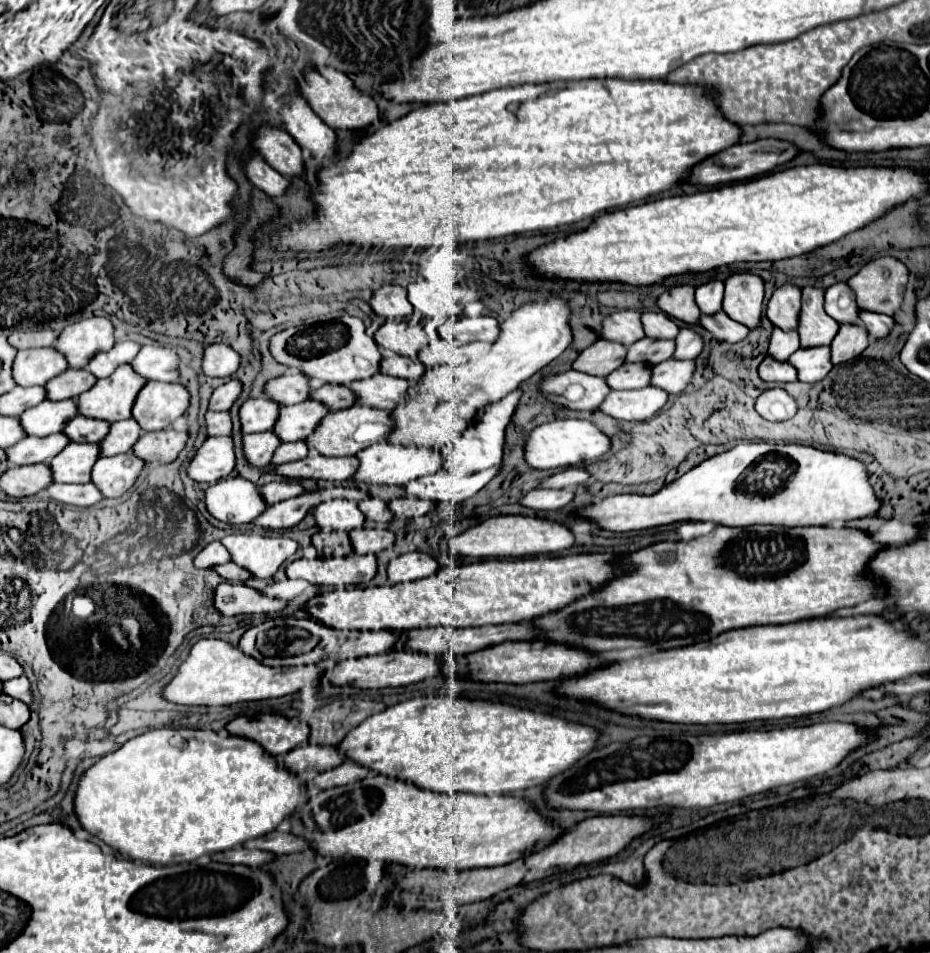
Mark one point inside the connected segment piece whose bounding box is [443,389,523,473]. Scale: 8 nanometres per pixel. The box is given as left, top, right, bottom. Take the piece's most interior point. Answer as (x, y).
(483, 439)

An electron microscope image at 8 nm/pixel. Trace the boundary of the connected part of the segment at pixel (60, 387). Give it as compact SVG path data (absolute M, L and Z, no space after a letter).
M67 369L61 375L57 375L55 379L51 379L45 389L47 389L47 399L53 401L61 401L61 399L69 399L69 397L77 397L85 391L89 391L93 385L97 383L97 377L87 371L87 369Z

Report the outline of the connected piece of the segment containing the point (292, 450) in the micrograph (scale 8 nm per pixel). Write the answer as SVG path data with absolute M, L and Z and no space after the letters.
M295 441L295 443L281 443L279 451L273 455L273 465L283 465L291 461L301 461L311 453L307 441Z

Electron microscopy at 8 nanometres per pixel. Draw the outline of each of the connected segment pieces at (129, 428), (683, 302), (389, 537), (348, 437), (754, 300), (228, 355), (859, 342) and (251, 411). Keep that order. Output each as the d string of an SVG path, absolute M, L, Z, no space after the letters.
M123 419L119 423L113 423L107 439L101 441L101 447L103 447L101 457L111 457L111 455L131 451L141 435L143 435L143 429L135 419Z
M677 285L661 293L657 299L657 305L661 311L671 315L673 319L679 319L685 323L697 323L701 313L699 313L693 293L695 293L693 285Z
M355 529L349 533L351 543L353 543L353 551L359 555L367 555L367 553L379 553L383 549L389 549L395 543L395 533L389 529Z
M353 405L349 409L333 411L331 415L327 415L327 419L323 419L323 423L319 423L319 431L315 431L315 435L311 435L311 439L307 439L307 441L311 443L311 449L315 449L321 455L345 457L345 455L357 455L365 447L383 441L383 437L387 439L395 427L397 427L397 423L389 411L373 409L373 407L365 407L365 405Z
M733 273L725 279L723 311L747 325L757 327L763 307L763 279L753 273Z
M225 343L209 345L203 357L203 373L209 377L231 377L241 365L241 357Z
M843 323L839 325L839 333L831 343L831 361L835 365L851 361L865 351L867 343L869 343L869 335L863 325Z
M247 399L241 405L241 427L243 433L271 431L279 419L281 405L273 399Z

